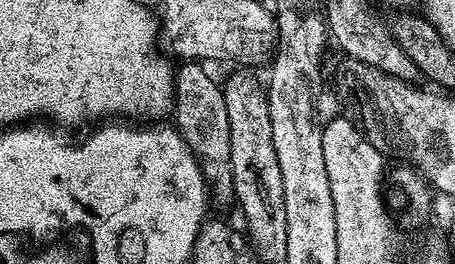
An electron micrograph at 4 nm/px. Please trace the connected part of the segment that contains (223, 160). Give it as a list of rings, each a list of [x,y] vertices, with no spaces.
[[[183,62],[175,68],[175,94],[173,97],[174,127],[178,128],[183,141],[195,153],[199,161],[199,169],[203,171],[203,179],[209,185],[210,195],[219,204],[232,203],[235,200],[235,187],[231,173],[231,147],[229,146],[229,112],[225,110],[225,98],[220,81],[215,81],[199,62]]]

